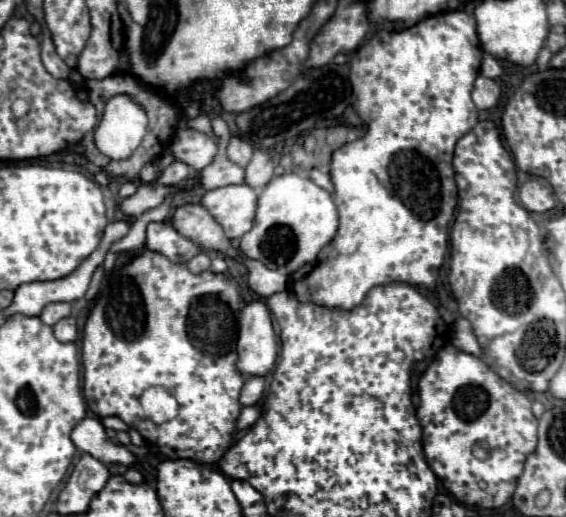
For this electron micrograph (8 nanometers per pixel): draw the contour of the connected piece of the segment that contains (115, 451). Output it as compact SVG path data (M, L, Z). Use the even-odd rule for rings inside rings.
M84 418L72 430L72 442L78 450L94 456L104 464L132 466L138 461L138 458L131 451L126 450L122 444L110 444L102 422L94 418Z

